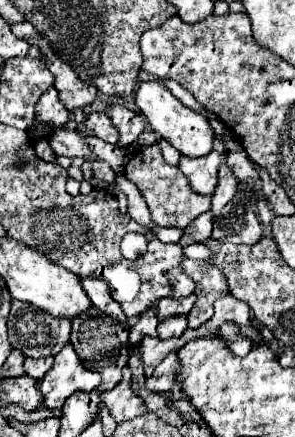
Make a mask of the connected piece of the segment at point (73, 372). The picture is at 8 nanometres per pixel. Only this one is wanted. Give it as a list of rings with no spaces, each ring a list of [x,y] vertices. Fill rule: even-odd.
[[[68,342],[68,346],[54,356],[54,366],[42,380],[38,380],[38,388],[48,408],[62,408],[64,400],[76,390],[90,392],[96,386],[100,386],[100,374],[84,370],[72,348],[72,342]]]

